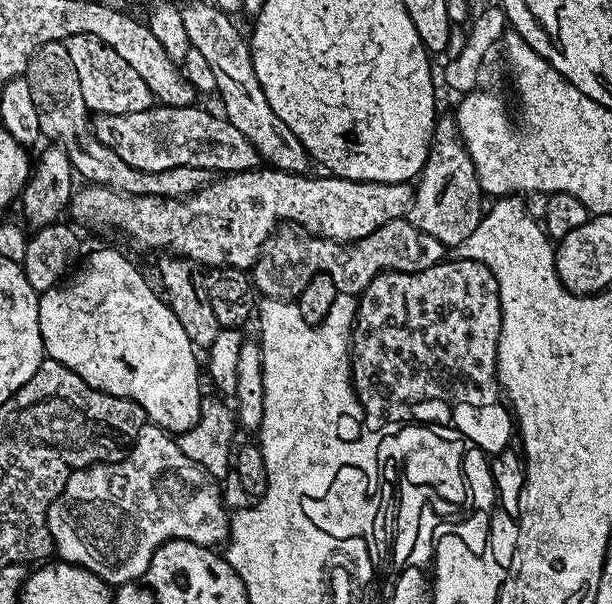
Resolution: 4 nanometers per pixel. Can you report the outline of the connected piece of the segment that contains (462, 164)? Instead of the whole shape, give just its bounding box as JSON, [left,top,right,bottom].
[406,154,485,246]

